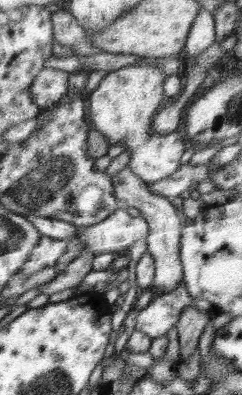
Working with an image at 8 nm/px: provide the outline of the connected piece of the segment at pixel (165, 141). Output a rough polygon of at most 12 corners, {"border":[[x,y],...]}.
{"border":[[153,63],[108,72],[90,93],[94,130],[130,151],[146,184],[180,167],[186,141],[151,131],[166,103]]}

